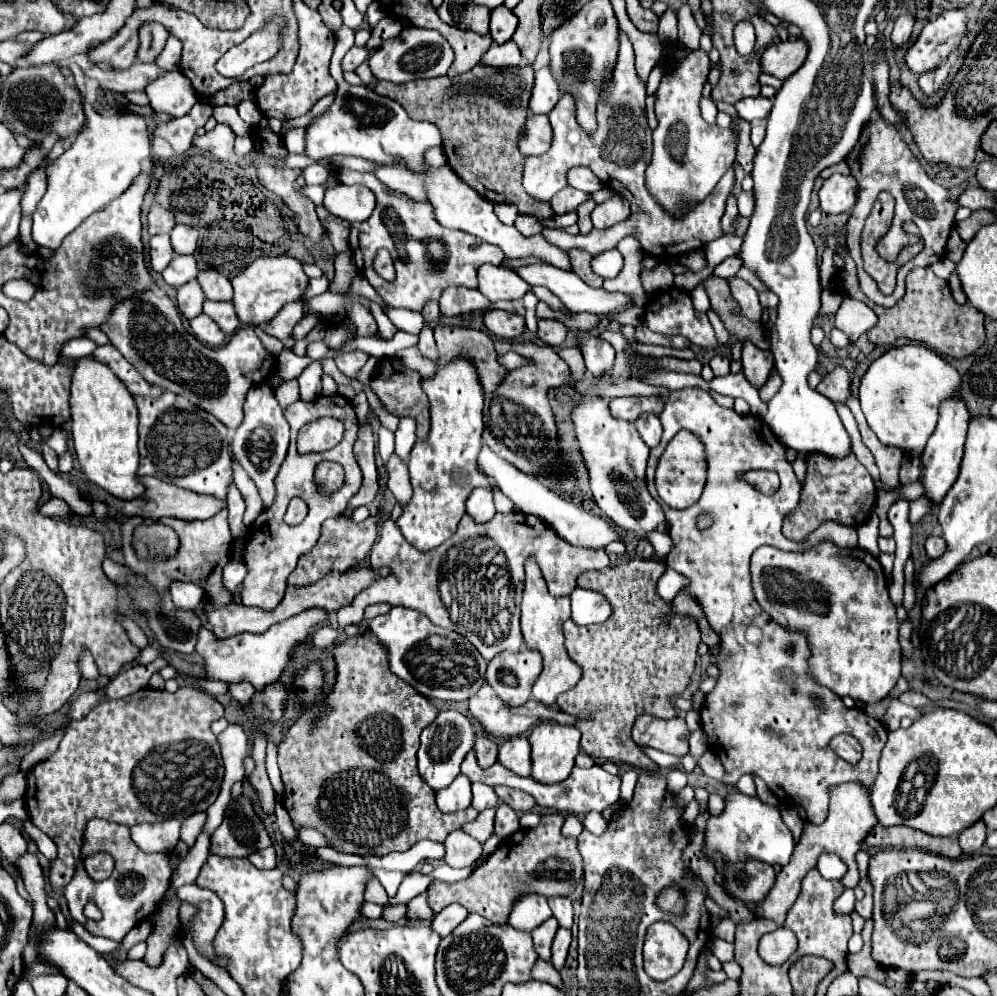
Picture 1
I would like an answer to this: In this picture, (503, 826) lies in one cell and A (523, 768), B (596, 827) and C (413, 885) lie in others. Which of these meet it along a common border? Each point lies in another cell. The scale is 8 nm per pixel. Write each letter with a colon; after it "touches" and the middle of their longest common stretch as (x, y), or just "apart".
A: apart
B: apart
C: apart

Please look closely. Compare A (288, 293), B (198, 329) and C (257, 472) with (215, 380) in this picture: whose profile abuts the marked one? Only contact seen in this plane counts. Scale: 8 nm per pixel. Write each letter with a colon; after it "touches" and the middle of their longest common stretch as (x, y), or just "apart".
A: touches (248, 326)
B: touches (204, 344)
C: touches (243, 407)

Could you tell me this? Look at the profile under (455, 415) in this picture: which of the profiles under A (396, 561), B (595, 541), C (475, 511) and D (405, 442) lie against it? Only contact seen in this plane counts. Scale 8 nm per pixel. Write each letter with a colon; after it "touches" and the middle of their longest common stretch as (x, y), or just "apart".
A: touches (431, 549)
B: touches (478, 468)
C: touches (470, 494)
D: touches (410, 451)

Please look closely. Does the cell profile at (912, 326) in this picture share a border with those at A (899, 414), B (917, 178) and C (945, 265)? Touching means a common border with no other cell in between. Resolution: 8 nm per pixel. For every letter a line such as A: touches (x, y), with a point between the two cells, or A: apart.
A: touches (929, 348)
B: touches (869, 297)
C: touches (936, 275)

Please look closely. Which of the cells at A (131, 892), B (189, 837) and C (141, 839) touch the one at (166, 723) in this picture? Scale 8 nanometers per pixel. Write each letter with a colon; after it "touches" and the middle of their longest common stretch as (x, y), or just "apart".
A: touches (96, 851)
B: touches (192, 814)
C: touches (155, 821)

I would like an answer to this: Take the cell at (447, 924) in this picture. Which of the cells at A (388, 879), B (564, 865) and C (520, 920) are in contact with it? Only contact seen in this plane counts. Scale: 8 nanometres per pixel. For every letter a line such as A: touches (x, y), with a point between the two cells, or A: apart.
A: apart
B: touches (453, 903)
C: apart

